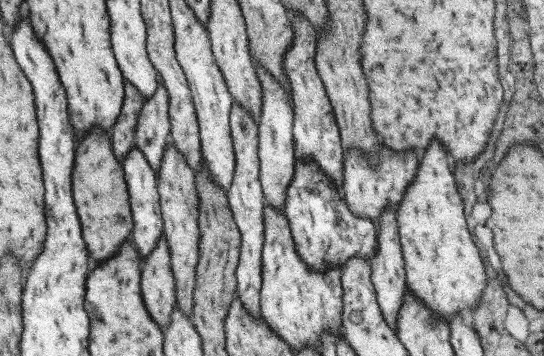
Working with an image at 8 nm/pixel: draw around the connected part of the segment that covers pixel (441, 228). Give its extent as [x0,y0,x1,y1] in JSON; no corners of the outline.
[395,138,486,325]

